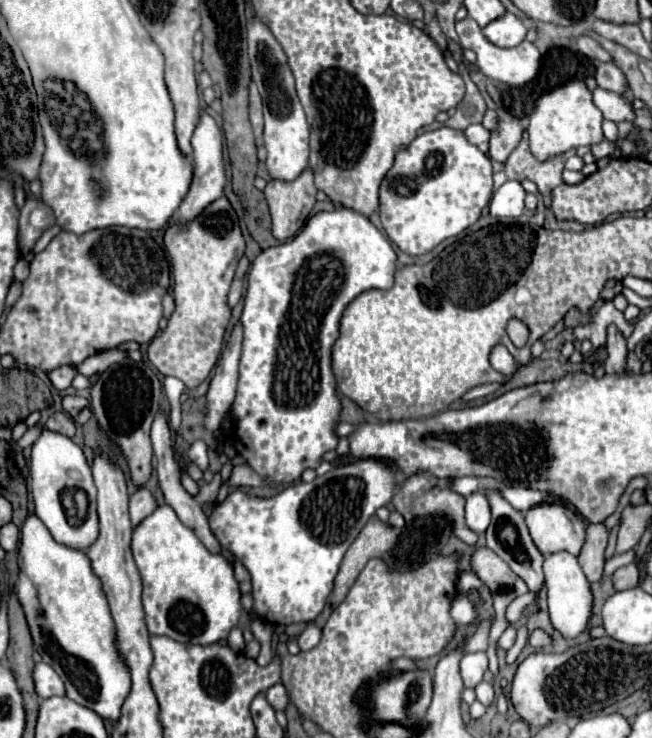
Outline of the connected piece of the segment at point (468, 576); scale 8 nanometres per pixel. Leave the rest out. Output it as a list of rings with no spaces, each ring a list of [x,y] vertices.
[[[460,572],[456,578],[456,584],[458,584],[458,590],[470,590],[474,588],[474,584],[480,584],[480,580],[478,576],[474,576],[474,572]]]

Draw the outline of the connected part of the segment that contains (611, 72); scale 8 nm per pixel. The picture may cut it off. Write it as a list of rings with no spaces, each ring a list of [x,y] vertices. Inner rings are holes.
[[[598,64],[596,82],[600,88],[610,90],[610,92],[616,92],[616,94],[626,92],[626,76],[622,76],[622,72],[618,72],[618,68],[614,68],[614,64]]]

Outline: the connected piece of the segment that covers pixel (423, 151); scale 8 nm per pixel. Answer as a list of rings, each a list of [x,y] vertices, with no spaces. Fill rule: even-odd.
[[[442,126],[416,136],[406,150],[396,154],[394,166],[380,184],[380,222],[402,252],[418,256],[472,226],[490,196],[490,158],[474,148],[462,130]]]

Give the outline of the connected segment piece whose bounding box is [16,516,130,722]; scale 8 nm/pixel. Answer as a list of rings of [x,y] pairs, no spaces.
[[[28,516],[22,526],[18,564],[20,574],[16,582],[16,594],[26,612],[26,620],[34,638],[34,648],[38,650],[42,660],[46,664],[52,664],[52,668],[64,680],[66,696],[70,700],[94,710],[104,720],[118,720],[118,716],[122,714],[122,700],[126,700],[126,696],[130,694],[130,670],[126,668],[126,662],[122,660],[122,654],[114,644],[114,620],[102,594],[100,580],[92,572],[88,556],[80,550],[54,542],[48,528],[36,516]]]

